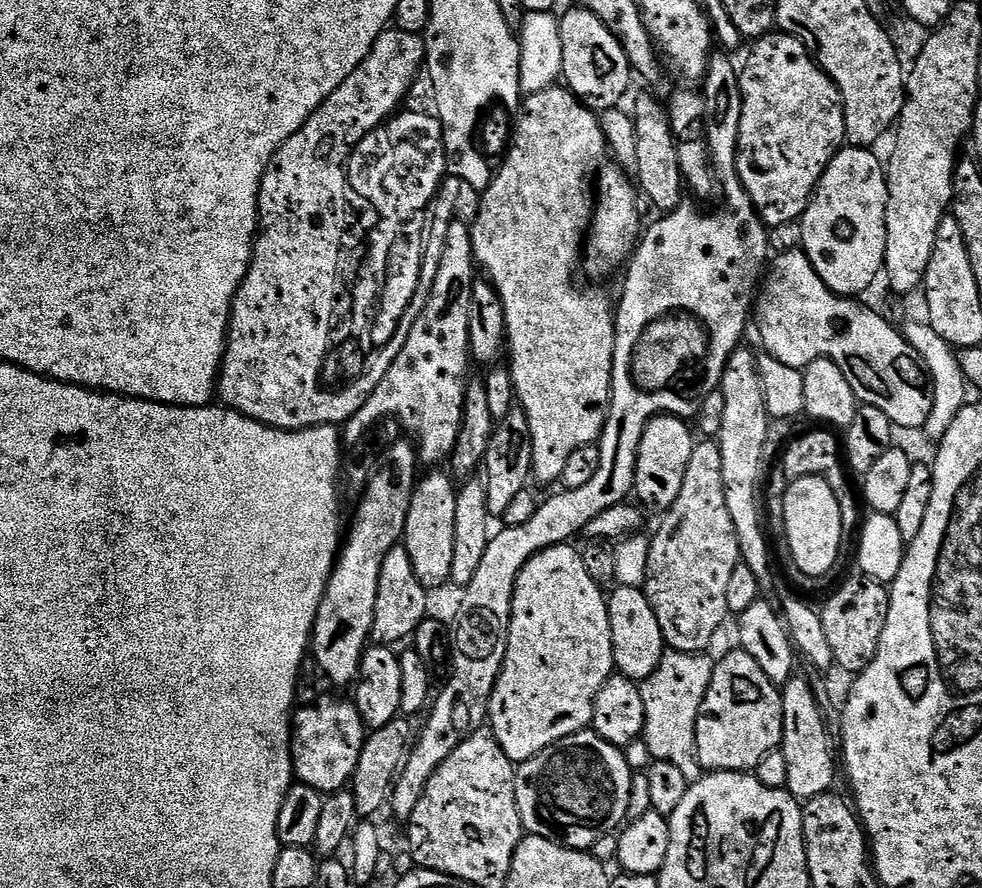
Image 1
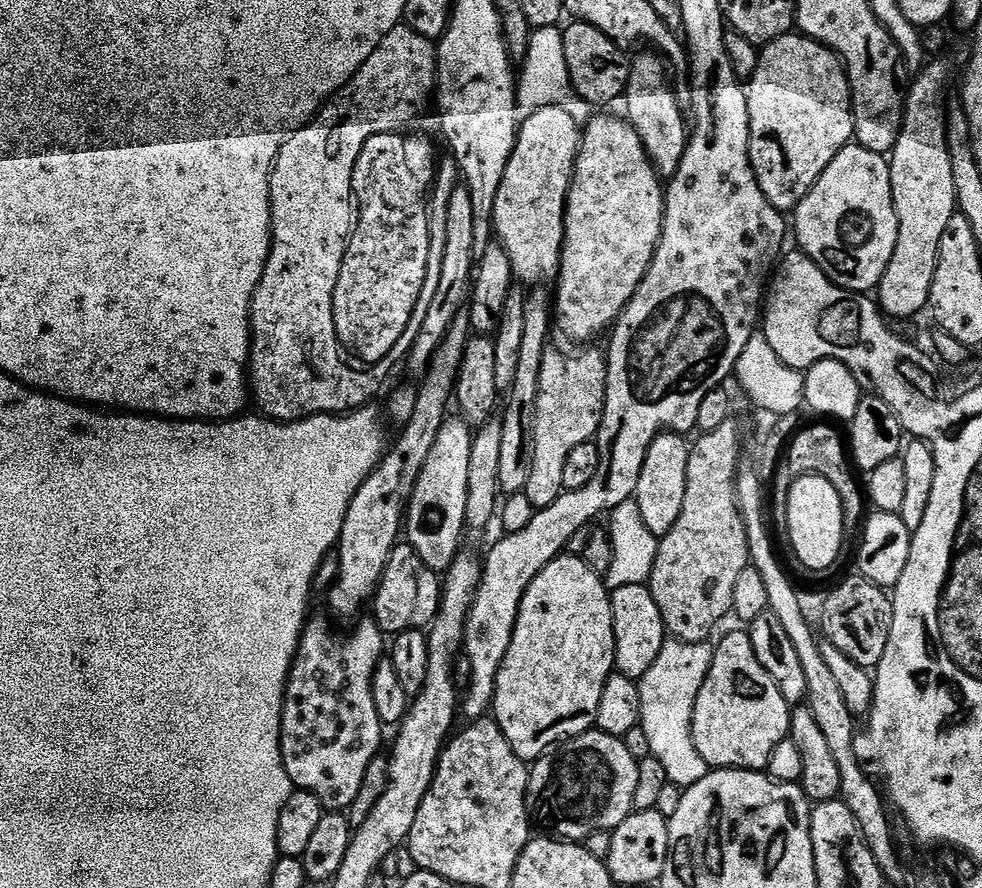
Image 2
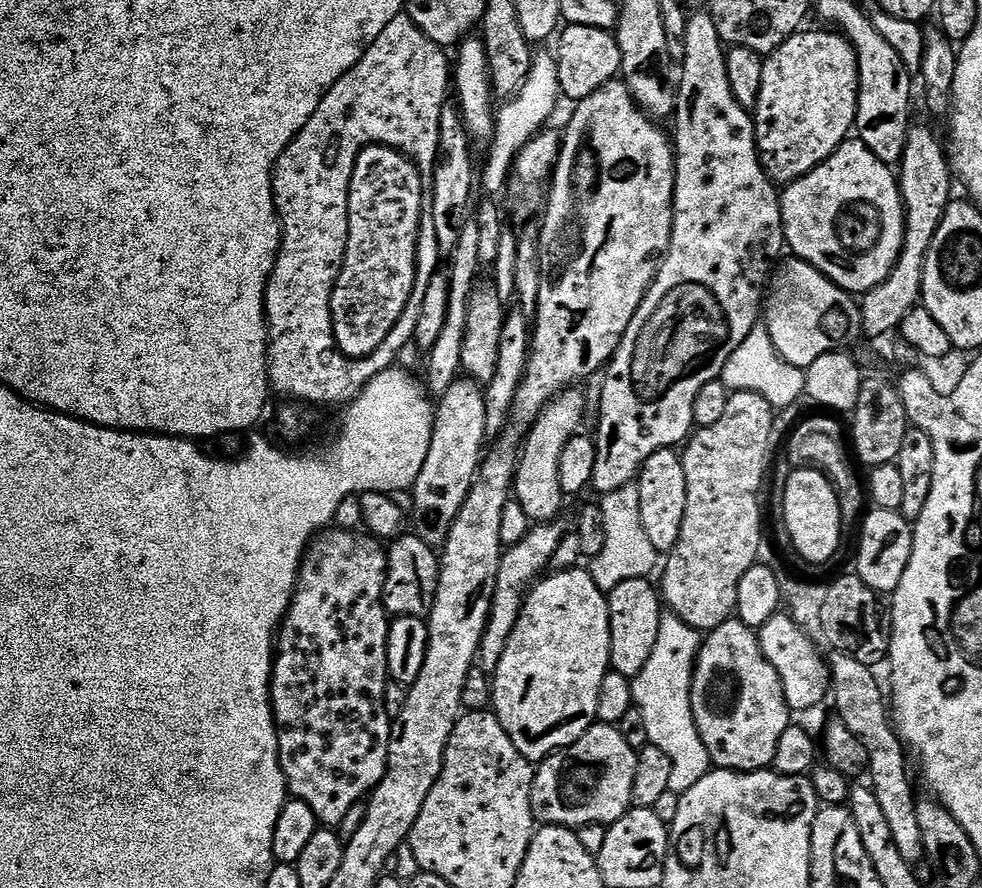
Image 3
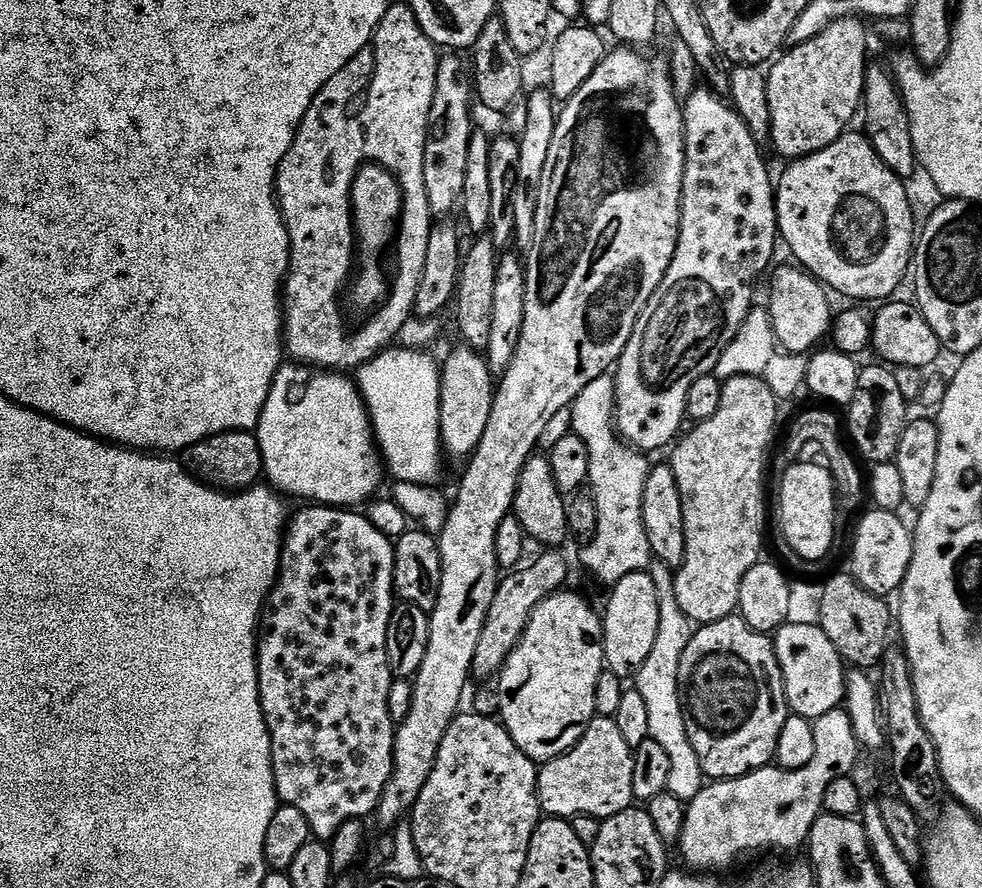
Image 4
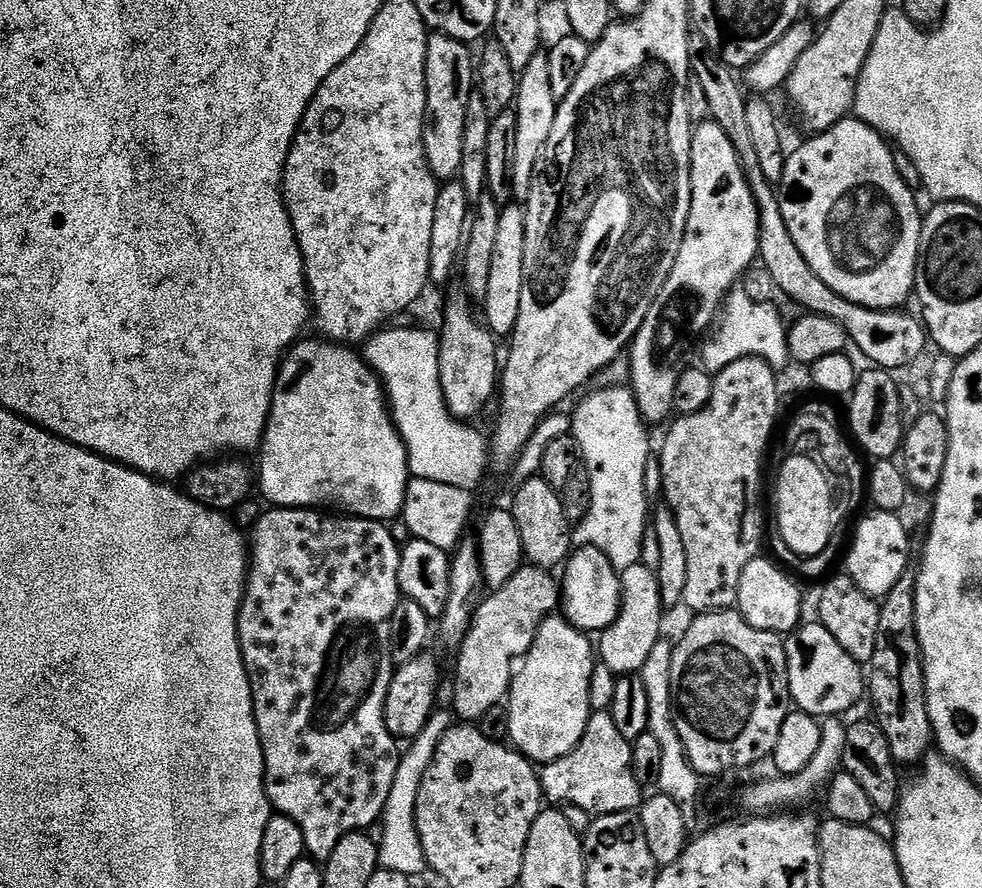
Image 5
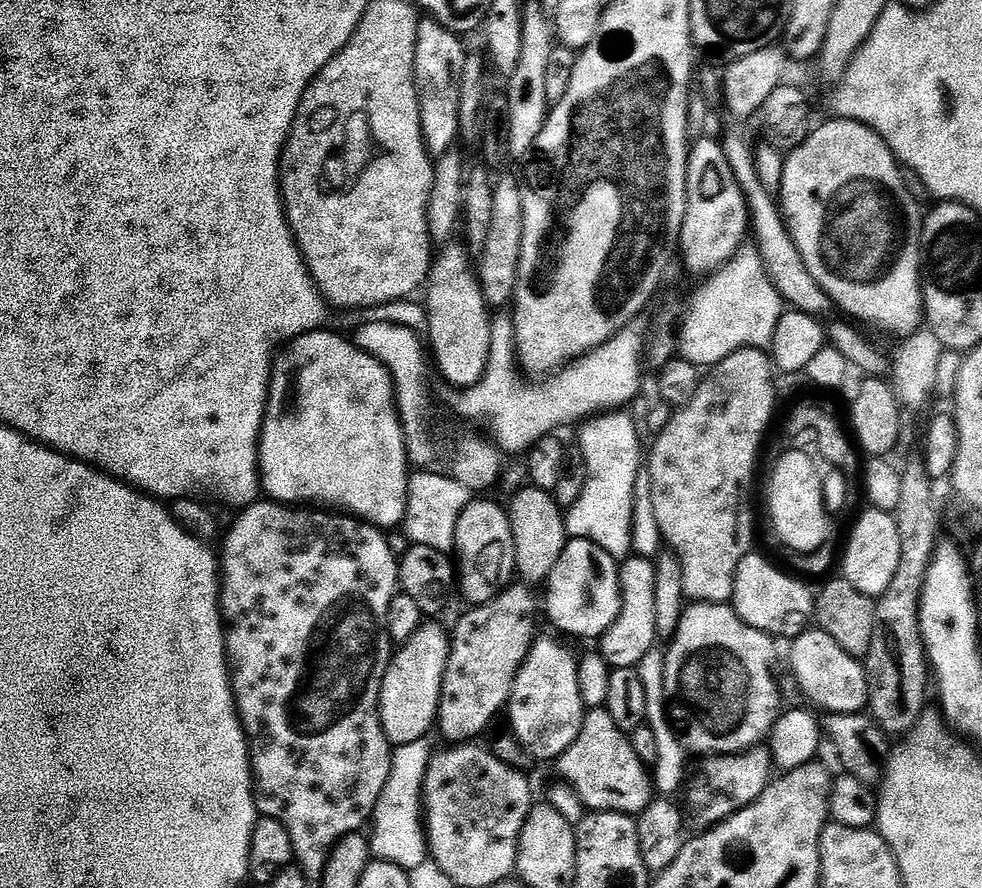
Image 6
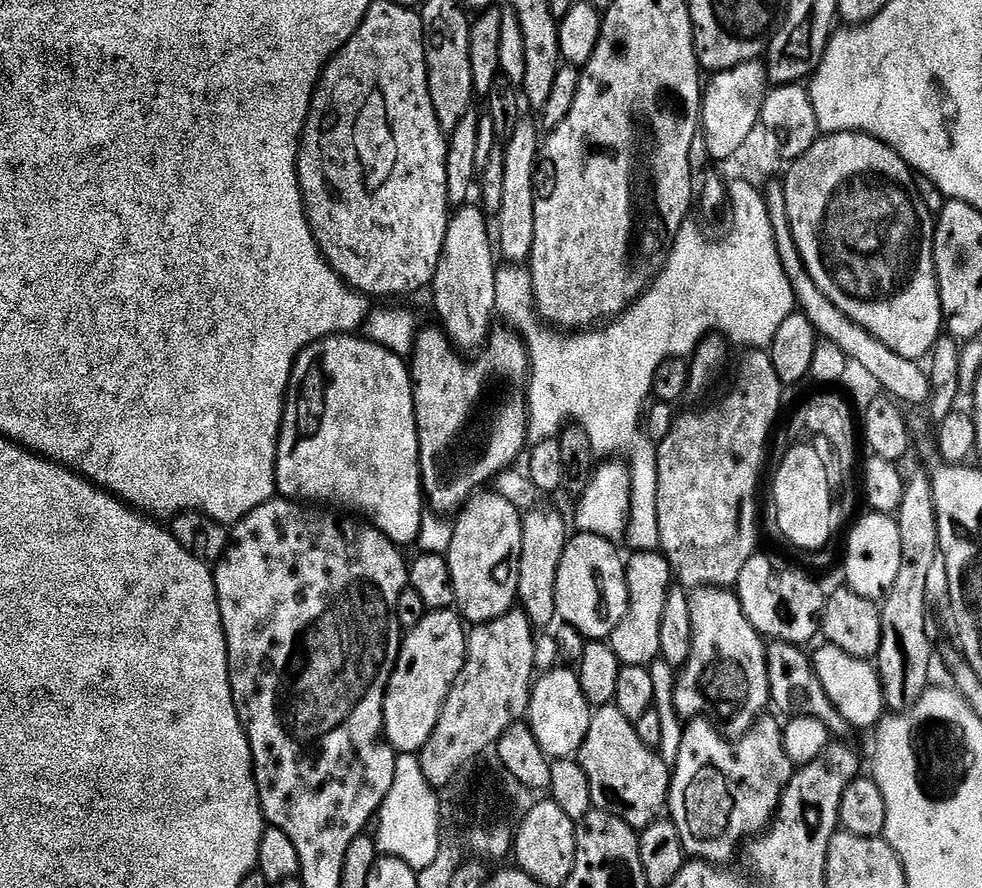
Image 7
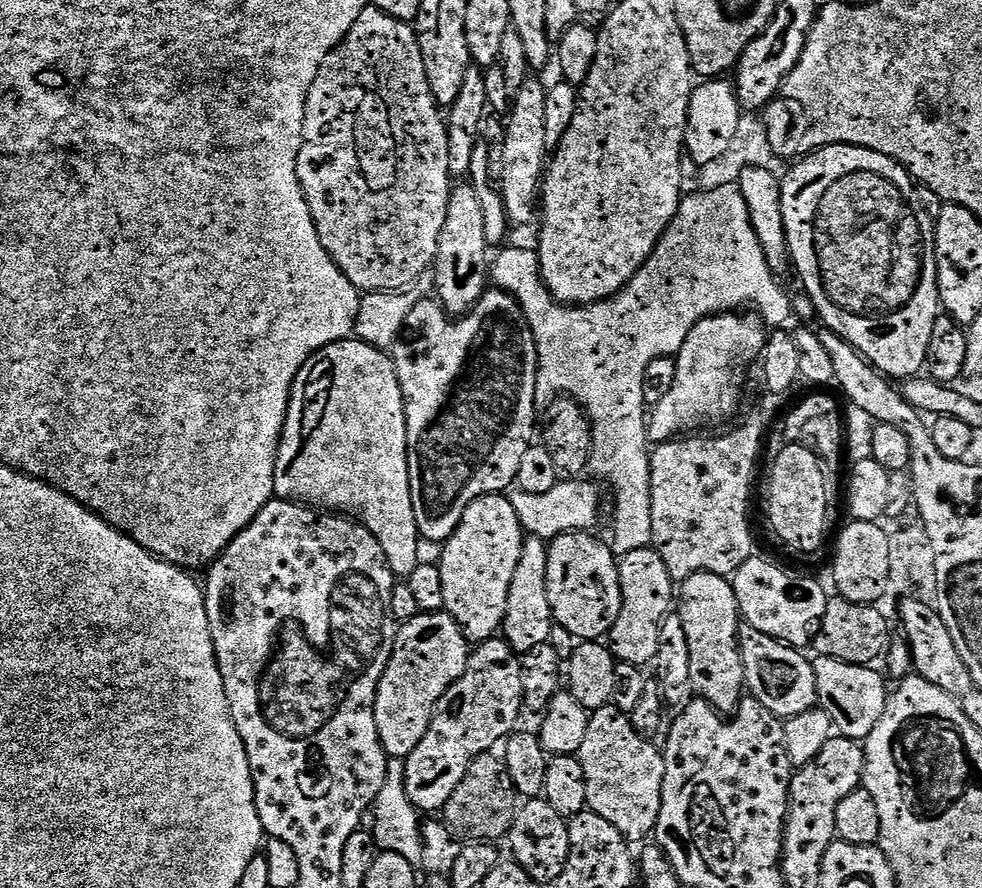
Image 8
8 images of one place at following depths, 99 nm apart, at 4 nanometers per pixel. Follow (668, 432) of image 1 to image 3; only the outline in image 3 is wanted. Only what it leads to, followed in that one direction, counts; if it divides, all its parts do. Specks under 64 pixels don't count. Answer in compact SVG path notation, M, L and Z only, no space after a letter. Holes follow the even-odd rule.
M663 448L650 454L640 467L638 487L641 525L656 552L667 555L677 545L686 512L686 470L681 453L676 448Z

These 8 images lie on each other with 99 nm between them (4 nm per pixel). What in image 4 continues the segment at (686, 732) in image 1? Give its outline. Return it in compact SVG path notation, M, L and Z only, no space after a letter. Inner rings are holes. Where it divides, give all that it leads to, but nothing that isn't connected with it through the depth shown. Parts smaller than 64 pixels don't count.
M653 559L646 570L650 578L654 578L654 590L658 590L658 638L654 638L654 650L650 650L650 658L642 662L640 671L634 677L634 689L646 702L649 737L657 740L670 757L668 791L673 792L679 800L687 802L706 786L698 754L694 754L694 746L690 746L690 738L686 734L678 690L678 670L682 666L682 654L690 642L694 625L686 618L686 614L682 614L682 606L678 606L674 570L658 559Z

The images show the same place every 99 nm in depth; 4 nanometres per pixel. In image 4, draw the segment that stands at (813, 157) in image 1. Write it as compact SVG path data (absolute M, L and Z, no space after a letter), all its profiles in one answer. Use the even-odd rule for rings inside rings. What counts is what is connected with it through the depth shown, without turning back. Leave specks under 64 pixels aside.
M855 16L842 18L834 22L834 26L826 26L826 30L818 34L818 38L810 38L801 44L791 45L767 69L770 130L772 131L770 144L771 147L776 147L778 155L785 156L785 161L800 160L803 156L809 156L830 146L849 131L851 124L848 123L855 116L857 119L864 98L864 79L870 67L868 32L864 29L864 24L863 19Z

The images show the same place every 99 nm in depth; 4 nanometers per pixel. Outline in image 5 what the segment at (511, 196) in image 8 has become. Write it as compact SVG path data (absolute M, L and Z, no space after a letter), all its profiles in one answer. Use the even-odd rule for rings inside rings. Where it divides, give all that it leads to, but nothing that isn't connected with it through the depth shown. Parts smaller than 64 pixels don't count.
M516 204L505 205L500 212L497 241L494 244L490 265L489 285L482 308L486 314L485 325L498 338L509 337L517 326L521 312L522 282L525 278L525 218L523 209Z

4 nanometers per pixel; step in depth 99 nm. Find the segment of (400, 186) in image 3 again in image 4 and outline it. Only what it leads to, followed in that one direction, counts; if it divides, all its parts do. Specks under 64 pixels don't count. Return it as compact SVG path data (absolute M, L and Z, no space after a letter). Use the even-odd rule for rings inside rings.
M371 162L364 165L363 168L360 169L359 172L356 173L356 181L352 183L352 222L354 225L354 231L356 234L356 247L355 251L358 253L358 267L355 269L354 272L354 279L351 281L350 289L352 288L352 293L349 294L348 300L352 303L352 308L356 312L366 312L365 314L372 314L376 312L378 308L388 298L388 293L390 289L390 272L384 269L384 255L389 255L390 249L393 247L394 241L398 235L398 225L400 222L400 215L404 212L404 192L400 189L400 181L396 179L396 176L390 169L383 168L380 164L373 164Z

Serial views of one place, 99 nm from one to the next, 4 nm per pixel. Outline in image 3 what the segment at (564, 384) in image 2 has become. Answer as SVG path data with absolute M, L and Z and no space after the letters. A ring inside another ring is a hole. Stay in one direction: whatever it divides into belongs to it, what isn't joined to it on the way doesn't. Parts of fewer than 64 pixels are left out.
M565 390L540 411L540 416L532 423L527 437L522 445L520 462L516 465L516 479L514 481L514 500L526 510L529 521L536 524L546 524L557 519L556 515L564 508L566 497L562 486L558 486L558 458L562 458L562 450L566 450L566 442L581 431L580 423L584 420L584 408L586 409L586 396L580 390Z

